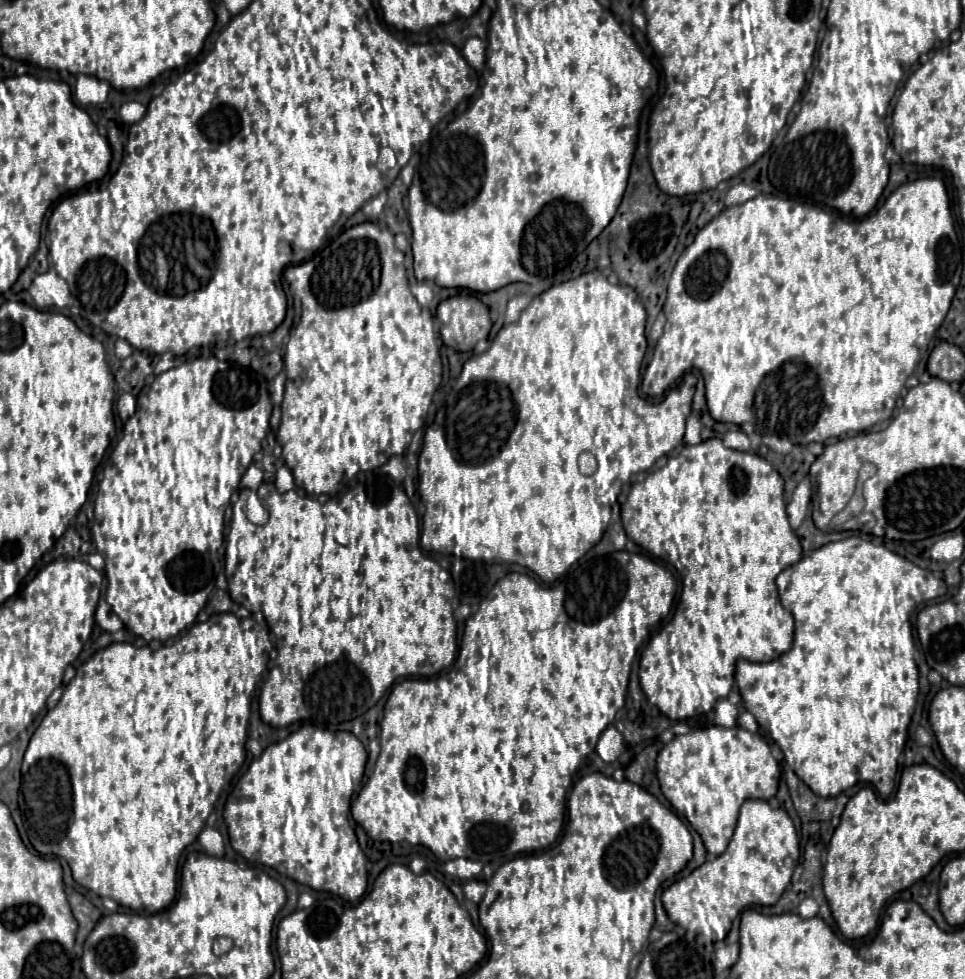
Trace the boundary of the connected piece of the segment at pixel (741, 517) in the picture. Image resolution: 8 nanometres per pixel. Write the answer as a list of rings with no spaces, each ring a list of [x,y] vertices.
[[[708,438],[696,446],[686,444],[676,456],[668,458],[664,468],[654,470],[644,480],[632,484],[630,494],[628,494],[626,502],[622,504],[622,524],[624,524],[628,538],[632,538],[650,556],[672,564],[676,568],[676,572],[682,576],[682,594],[680,594],[680,600],[678,600],[674,616],[672,616],[672,626],[662,626],[664,636],[670,636],[670,642],[674,646],[664,656],[664,678],[656,678],[656,682],[644,682],[644,666],[640,666],[640,686],[642,686],[644,694],[670,720],[684,720],[684,718],[692,718],[698,714],[706,714],[712,710],[712,706],[720,698],[726,698],[734,684],[734,666],[736,666],[738,658],[744,658],[750,662],[770,662],[772,658],[778,658],[780,654],[790,650],[792,638],[794,638],[794,618],[788,610],[782,608],[774,580],[784,568],[796,564],[802,558],[802,546],[800,546],[800,540],[794,534],[794,530],[790,532],[790,524],[788,524],[788,516],[786,516],[786,502],[784,502],[784,480],[768,464],[766,458],[762,458],[758,454],[726,448],[726,446],[722,446],[720,438]]]

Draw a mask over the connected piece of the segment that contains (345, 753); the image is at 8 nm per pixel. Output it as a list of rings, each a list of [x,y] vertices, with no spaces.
[[[302,724],[288,738],[270,744],[258,758],[254,758],[244,776],[238,780],[234,794],[228,796],[224,820],[228,824],[230,846],[248,862],[272,866],[280,874],[286,874],[312,890],[326,890],[348,902],[358,902],[366,892],[368,872],[366,856],[358,846],[348,814],[354,788],[364,776],[364,764],[366,748],[354,734],[336,734],[312,724]]]

